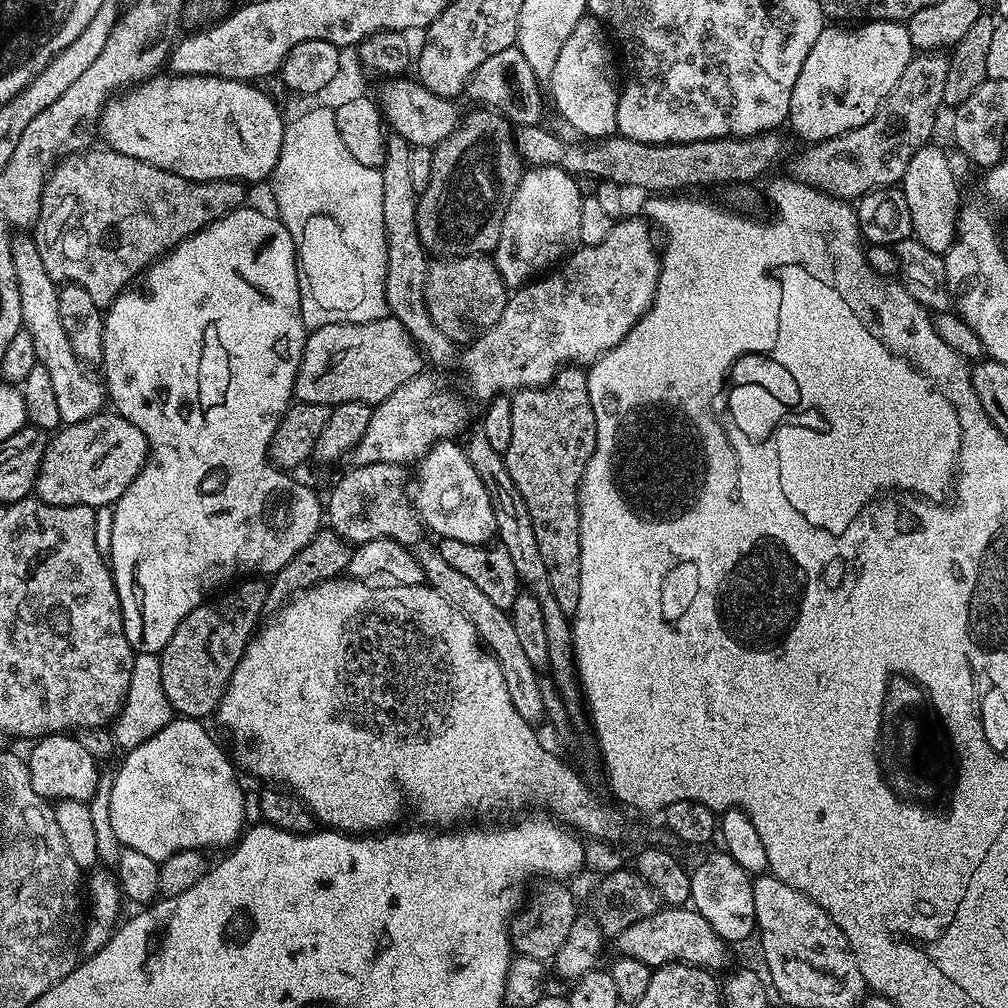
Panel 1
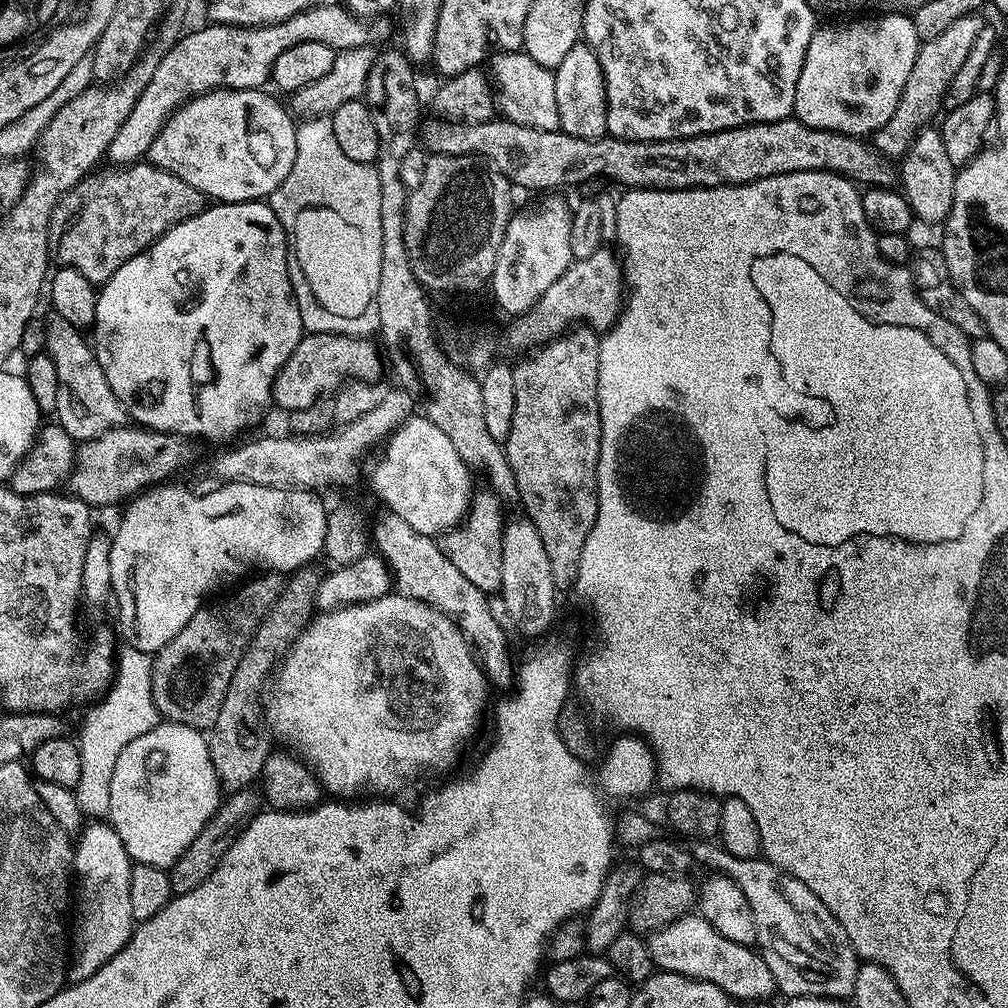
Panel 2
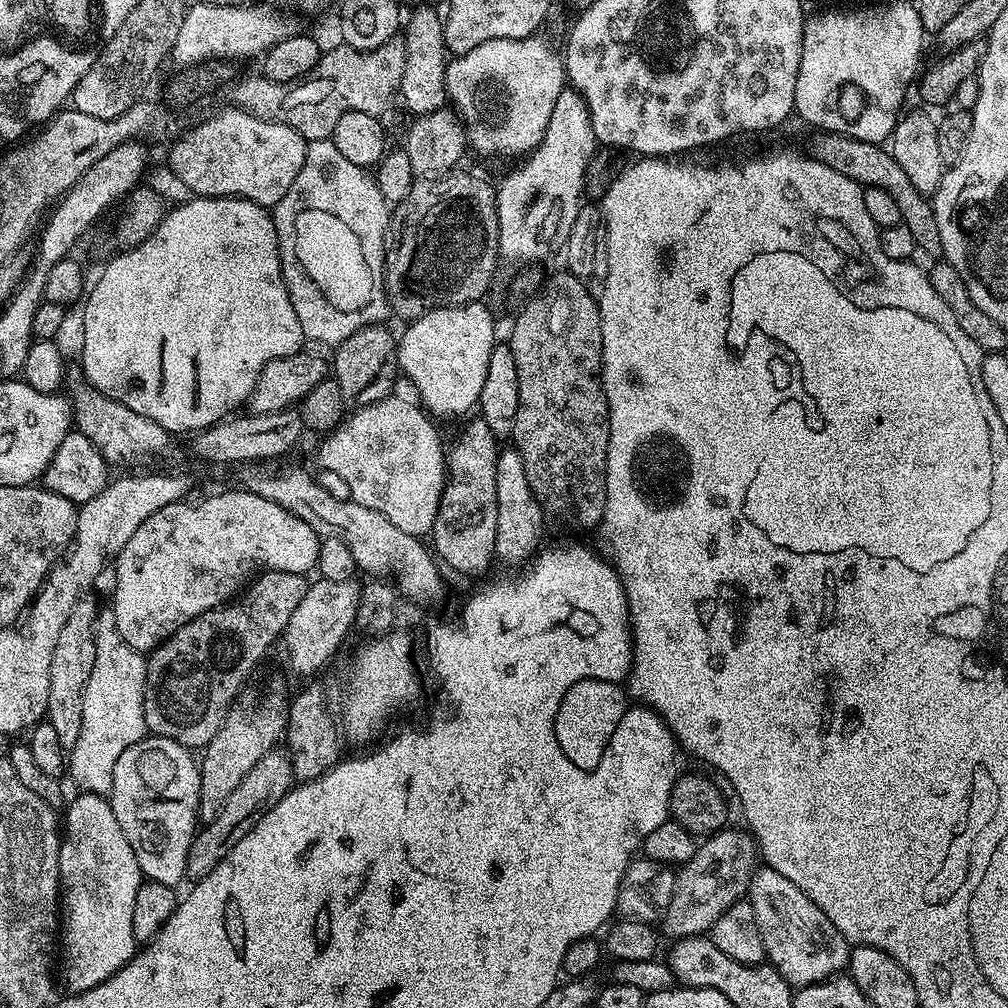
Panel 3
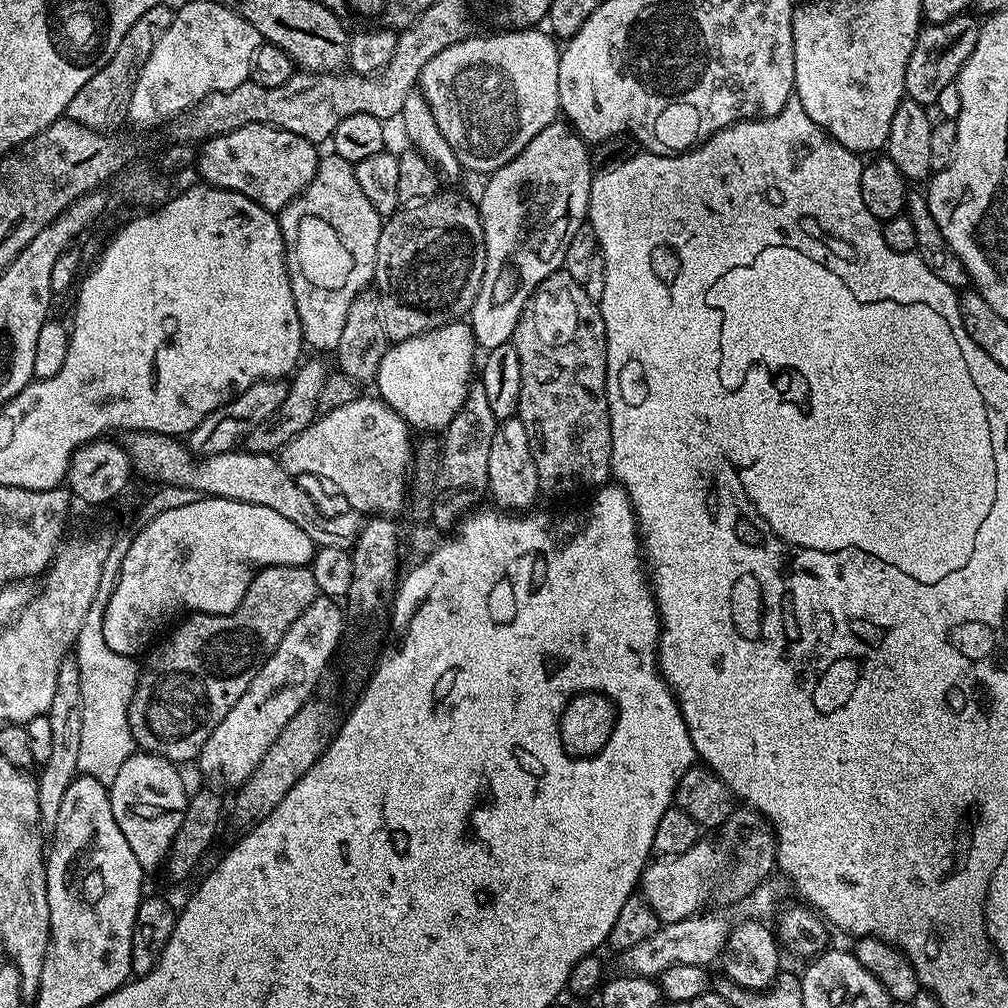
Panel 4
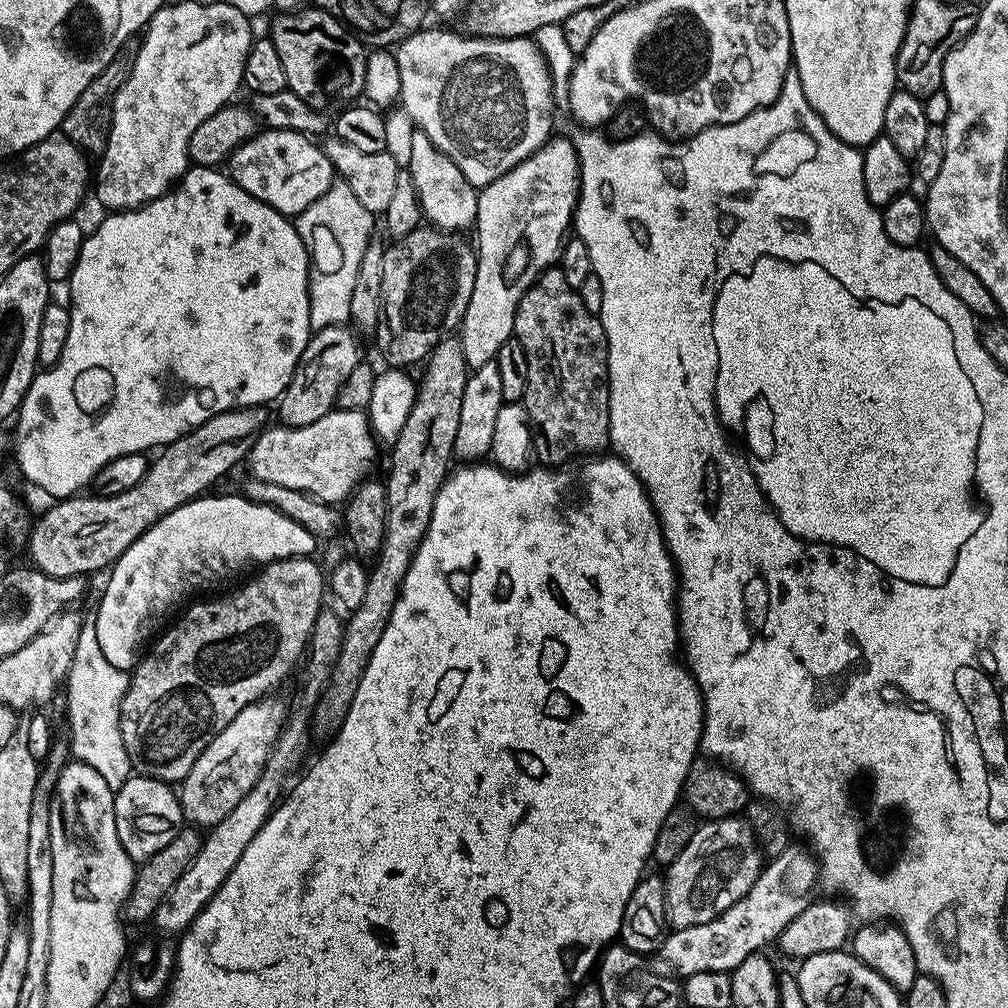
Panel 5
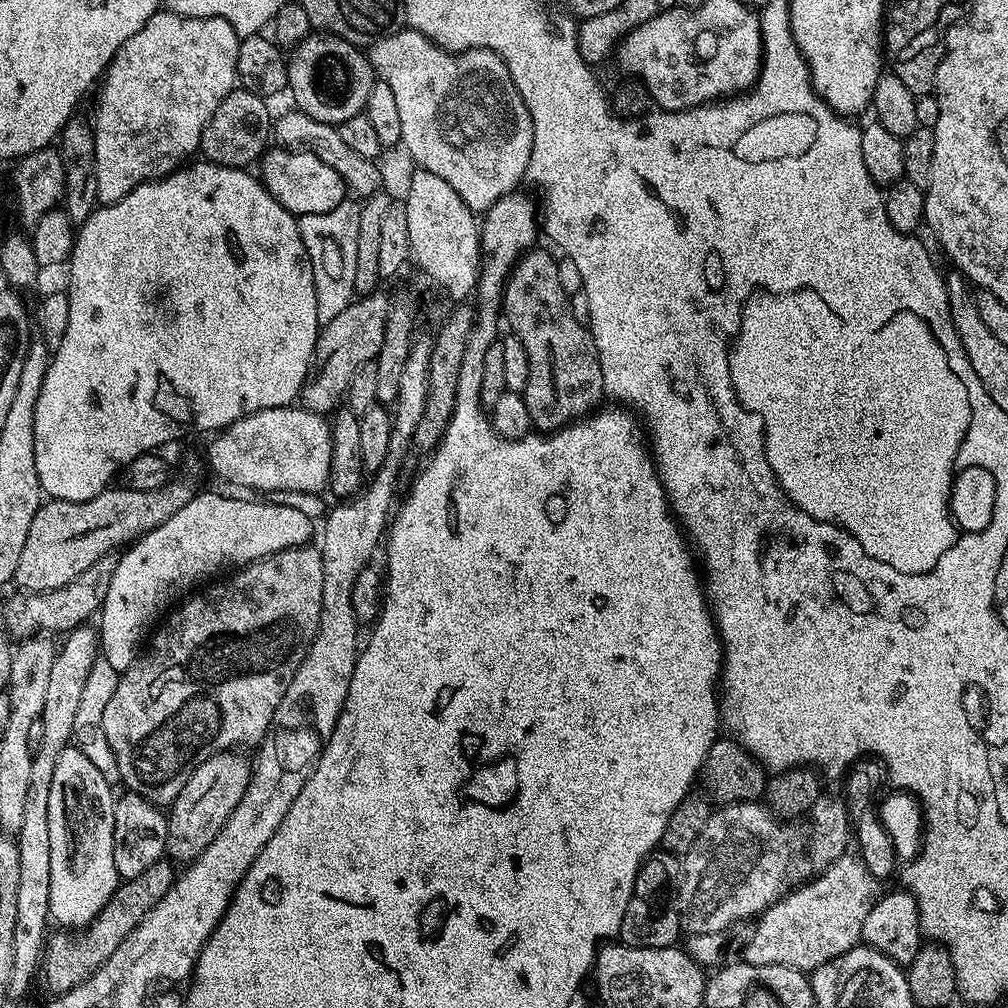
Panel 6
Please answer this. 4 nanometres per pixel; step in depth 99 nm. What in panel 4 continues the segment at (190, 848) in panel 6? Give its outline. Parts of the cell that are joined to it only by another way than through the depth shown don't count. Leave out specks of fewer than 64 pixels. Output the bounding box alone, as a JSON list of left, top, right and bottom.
[198,595,345,789]

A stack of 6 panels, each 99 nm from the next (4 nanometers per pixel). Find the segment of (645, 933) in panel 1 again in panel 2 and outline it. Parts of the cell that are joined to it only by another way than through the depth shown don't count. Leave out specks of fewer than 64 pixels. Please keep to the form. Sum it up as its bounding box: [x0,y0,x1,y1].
[647,914,778,1002]

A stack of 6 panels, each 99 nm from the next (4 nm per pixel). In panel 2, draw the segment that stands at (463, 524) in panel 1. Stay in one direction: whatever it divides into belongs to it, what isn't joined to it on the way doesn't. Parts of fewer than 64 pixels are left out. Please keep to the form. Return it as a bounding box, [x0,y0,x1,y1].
[372,416,474,538]

